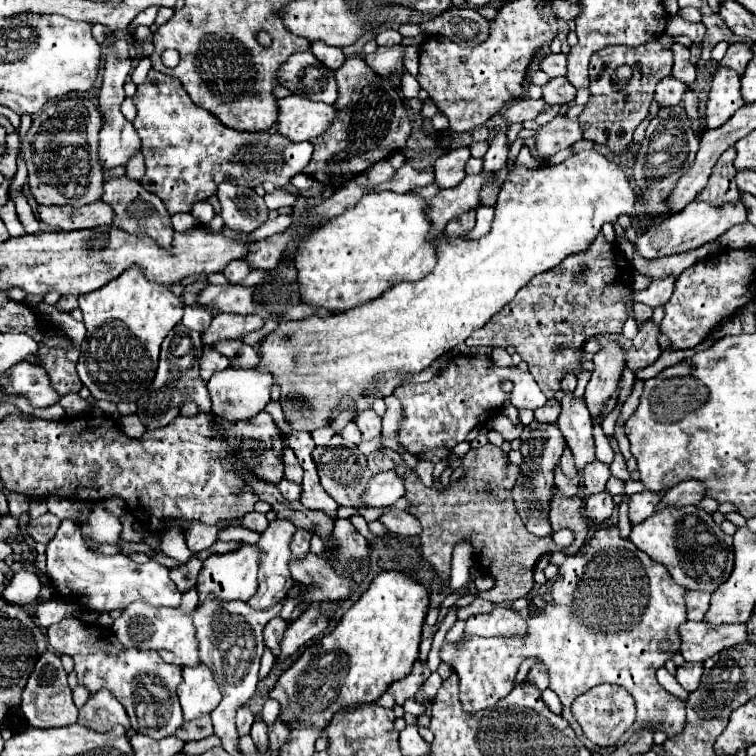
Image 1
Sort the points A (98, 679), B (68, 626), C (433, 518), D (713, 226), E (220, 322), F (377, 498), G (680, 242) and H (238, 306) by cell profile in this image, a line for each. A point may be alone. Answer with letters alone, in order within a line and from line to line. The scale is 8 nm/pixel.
A B
C
D G
E
F
H

